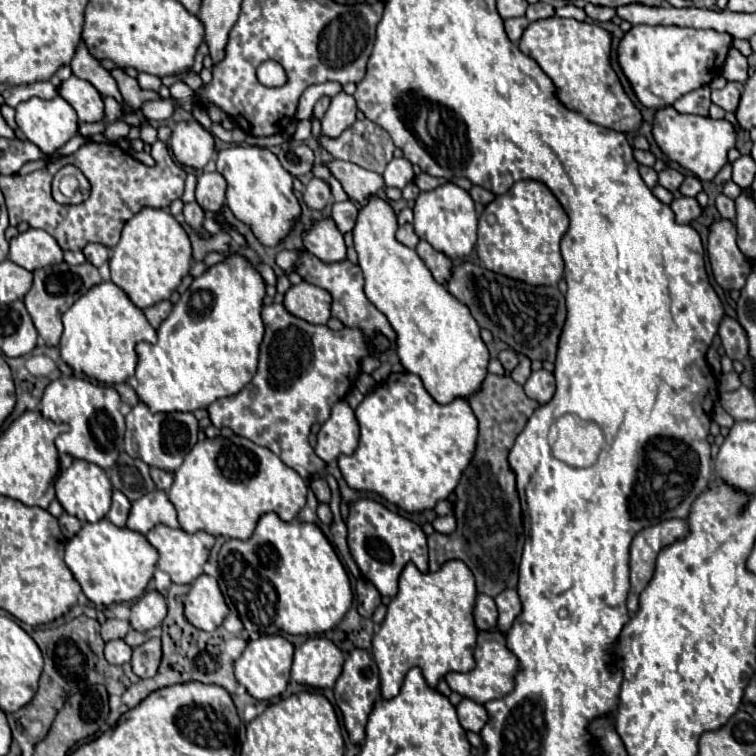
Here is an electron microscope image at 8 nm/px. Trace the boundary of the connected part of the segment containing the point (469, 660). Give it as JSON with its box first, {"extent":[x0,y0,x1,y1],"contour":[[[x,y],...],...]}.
{"extent":[373,562,477,700],"contour":[[[413,562],[405,566],[399,578],[399,592],[387,606],[387,616],[379,628],[379,632],[373,636],[373,658],[379,666],[381,674],[381,698],[391,700],[399,694],[405,674],[411,668],[419,668],[423,672],[423,678],[429,688],[437,688],[437,682],[445,678],[449,672],[471,672],[475,666],[473,660],[473,648],[477,640],[477,628],[473,624],[473,602],[475,602],[477,590],[473,582],[471,570],[463,562],[445,562],[445,566],[437,572],[421,574]]]}

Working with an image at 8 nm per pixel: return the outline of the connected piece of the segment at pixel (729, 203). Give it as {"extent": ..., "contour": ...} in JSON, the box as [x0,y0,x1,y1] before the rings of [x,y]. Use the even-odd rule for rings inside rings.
{"extent":[715,194,737,222],"contour":[[[719,194],[717,200],[715,200],[715,206],[717,206],[717,210],[719,210],[719,214],[721,214],[723,220],[735,222],[735,218],[737,218],[737,210],[735,210],[735,202],[733,202],[731,198],[725,198],[723,194]]]}

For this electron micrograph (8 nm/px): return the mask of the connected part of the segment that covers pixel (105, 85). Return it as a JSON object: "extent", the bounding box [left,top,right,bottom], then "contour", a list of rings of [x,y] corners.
{"extent":[71,40,140,112],"contour":[[[83,40],[79,42],[77,52],[75,52],[73,60],[71,60],[71,68],[73,68],[73,74],[75,74],[77,78],[83,78],[83,80],[91,82],[91,84],[99,90],[101,96],[113,96],[113,98],[117,98],[119,103],[125,108],[125,112],[140,111],[139,109],[135,110],[129,107],[121,100],[121,94],[119,94],[119,90],[117,90],[115,78],[109,74],[109,70],[105,70],[105,68],[101,66],[101,62],[99,62],[95,56],[91,56],[91,52],[87,50],[87,46],[85,46]]]}

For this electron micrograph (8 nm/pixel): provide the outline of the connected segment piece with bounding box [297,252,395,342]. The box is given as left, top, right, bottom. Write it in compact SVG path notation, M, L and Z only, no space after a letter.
M305 252L301 258L299 258L299 268L297 272L301 274L303 280L319 286L319 288L325 288L331 296L333 296L333 304L331 304L331 314L335 318L339 318L345 326L353 326L353 328L361 328L365 334L373 334L373 332L381 332L385 334L391 342L395 340L393 338L393 330L389 326L389 322L385 322L385 316L365 298L365 292L363 292L363 278L361 278L361 268L351 264L349 260L345 262L335 262L333 266L325 266L321 260L313 258L309 252Z

